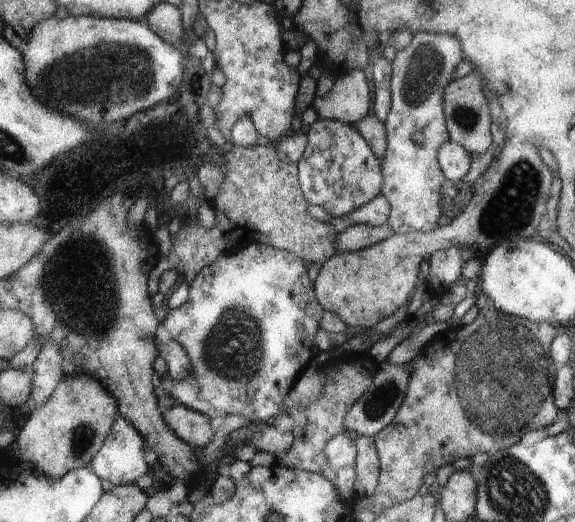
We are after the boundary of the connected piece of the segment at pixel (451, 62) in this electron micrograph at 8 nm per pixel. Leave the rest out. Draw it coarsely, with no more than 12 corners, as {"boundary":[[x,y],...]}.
{"boundary":[[414,34],[396,52],[383,120],[380,195],[394,233],[442,212],[436,151],[454,36]]}

